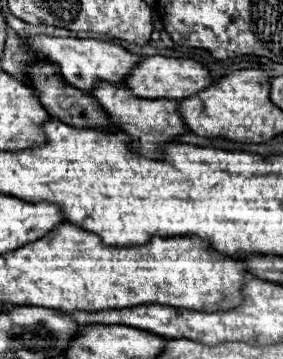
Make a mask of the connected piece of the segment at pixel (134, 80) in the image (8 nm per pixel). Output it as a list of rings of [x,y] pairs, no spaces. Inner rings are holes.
[[[143,57],[143,61],[133,69],[133,73],[127,77],[125,87],[129,87],[137,97],[143,99],[187,99],[203,89],[207,89],[213,83],[211,73],[205,65],[201,65],[195,59],[173,59],[173,57]]]

